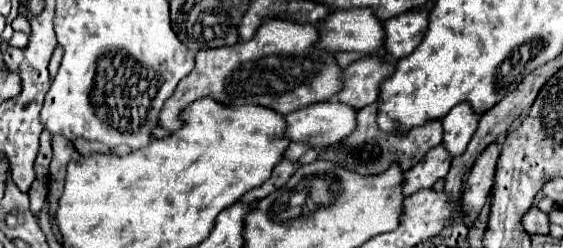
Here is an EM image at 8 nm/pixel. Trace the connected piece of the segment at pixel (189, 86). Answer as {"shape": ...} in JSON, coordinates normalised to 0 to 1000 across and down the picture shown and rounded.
{"shape":[[[483,77],[469,85],[444,165],[352,206],[337,302],[327,310],[306,391],[291,407],[281,504],[302,536],[320,520],[327,423],[359,391],[377,391],[391,423],[465,423],[494,464],[519,456],[519,440],[536,440],[561,407],[593,399],[597,359],[604,359],[604,270],[586,214],[561,214],[554,165],[561,165],[561,117],[554,101]]]}

